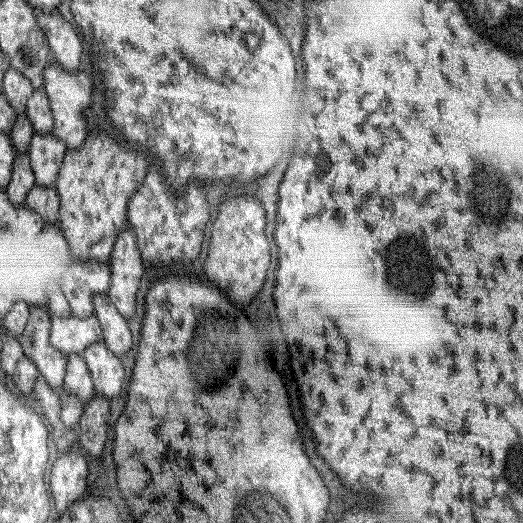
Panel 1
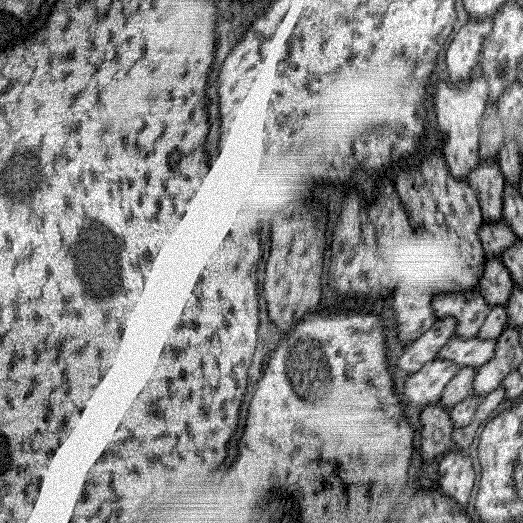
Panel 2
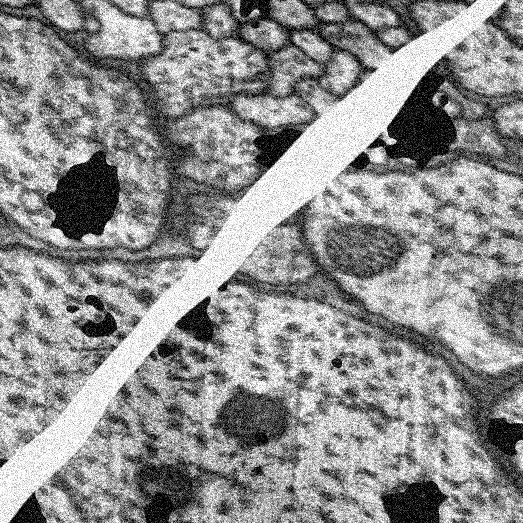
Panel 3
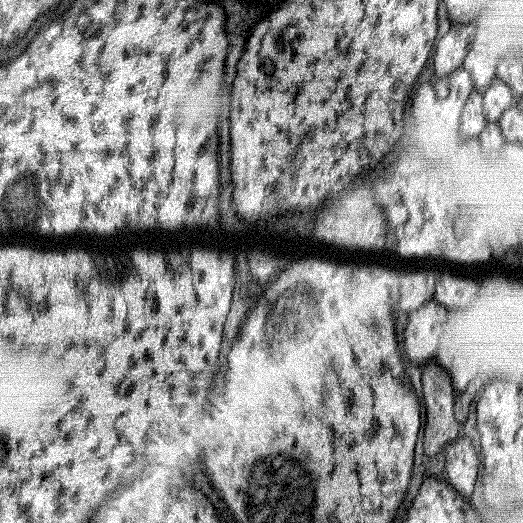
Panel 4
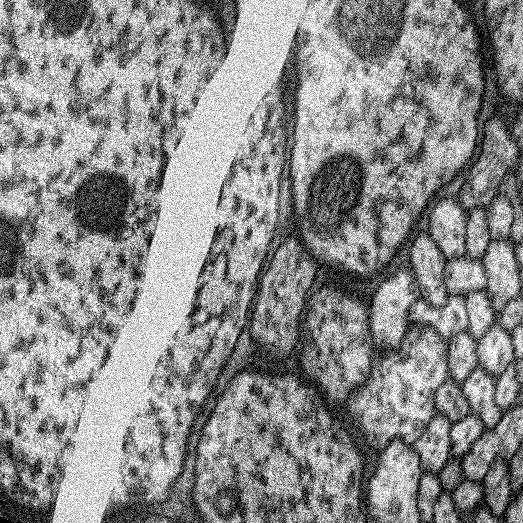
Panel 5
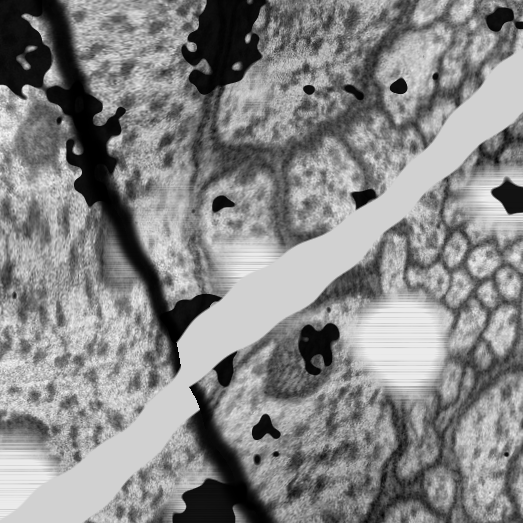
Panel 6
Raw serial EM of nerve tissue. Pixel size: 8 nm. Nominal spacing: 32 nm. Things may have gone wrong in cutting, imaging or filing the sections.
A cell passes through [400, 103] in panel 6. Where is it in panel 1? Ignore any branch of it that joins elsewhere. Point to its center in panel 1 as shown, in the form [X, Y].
[69, 93]

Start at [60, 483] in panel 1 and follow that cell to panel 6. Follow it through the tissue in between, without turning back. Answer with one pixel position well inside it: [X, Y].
[440, 483]

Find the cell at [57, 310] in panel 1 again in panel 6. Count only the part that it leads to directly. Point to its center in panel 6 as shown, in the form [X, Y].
[462, 286]

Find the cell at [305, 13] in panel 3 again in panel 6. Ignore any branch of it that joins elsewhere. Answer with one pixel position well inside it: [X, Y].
[483, 260]

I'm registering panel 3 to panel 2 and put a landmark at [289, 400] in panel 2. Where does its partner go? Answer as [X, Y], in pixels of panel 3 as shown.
[397, 274]

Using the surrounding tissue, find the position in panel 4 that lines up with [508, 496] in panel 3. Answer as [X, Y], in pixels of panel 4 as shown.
[67, 522]

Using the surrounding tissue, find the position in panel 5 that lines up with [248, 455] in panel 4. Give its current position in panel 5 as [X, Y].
[333, 37]

